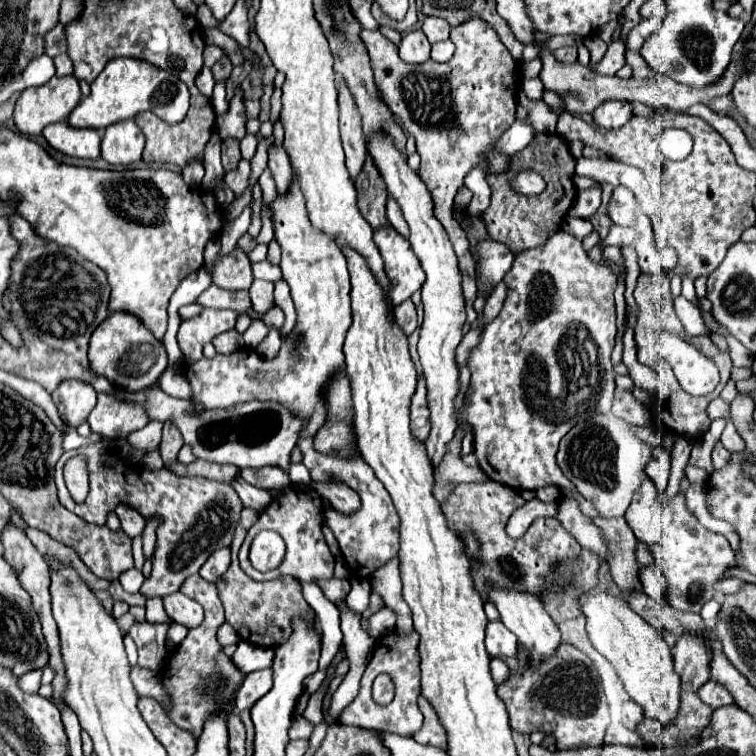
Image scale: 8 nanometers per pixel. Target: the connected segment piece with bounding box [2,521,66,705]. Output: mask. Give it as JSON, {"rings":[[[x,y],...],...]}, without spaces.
{"rings":[[[10,521],[6,523],[4,531],[2,531],[2,543],[4,543],[4,557],[6,561],[12,565],[12,569],[16,571],[18,579],[20,579],[20,585],[28,591],[28,595],[32,597],[32,603],[34,603],[34,609],[42,621],[42,633],[46,637],[46,645],[48,645],[48,653],[50,653],[50,663],[48,667],[52,667],[56,671],[56,677],[52,679],[52,699],[66,705],[66,701],[62,701],[62,693],[66,691],[66,669],[62,665],[62,653],[60,653],[60,637],[58,637],[58,627],[56,627],[56,621],[52,617],[52,609],[50,609],[50,575],[48,575],[48,563],[44,561],[44,557],[38,553],[38,549],[30,543],[30,539],[26,537],[24,529],[18,529],[16,525],[12,525]]]}

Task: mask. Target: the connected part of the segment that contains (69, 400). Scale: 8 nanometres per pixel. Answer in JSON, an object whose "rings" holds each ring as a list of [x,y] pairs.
{"rings":[[[66,379],[52,393],[52,399],[58,407],[62,421],[72,427],[78,427],[88,419],[90,411],[96,405],[96,391],[90,383],[78,379]]]}

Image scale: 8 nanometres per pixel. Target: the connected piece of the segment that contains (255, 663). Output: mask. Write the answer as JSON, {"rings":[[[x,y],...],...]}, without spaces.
{"rings":[[[240,641],[236,653],[232,655],[232,661],[244,675],[248,675],[248,673],[252,673],[256,669],[270,667],[272,661],[274,661],[272,657],[274,657],[272,649],[262,649],[258,645],[254,645],[254,643]]]}

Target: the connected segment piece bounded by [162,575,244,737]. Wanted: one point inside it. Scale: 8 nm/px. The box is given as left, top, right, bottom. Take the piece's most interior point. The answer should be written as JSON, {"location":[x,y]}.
{"location":[200,678]}

